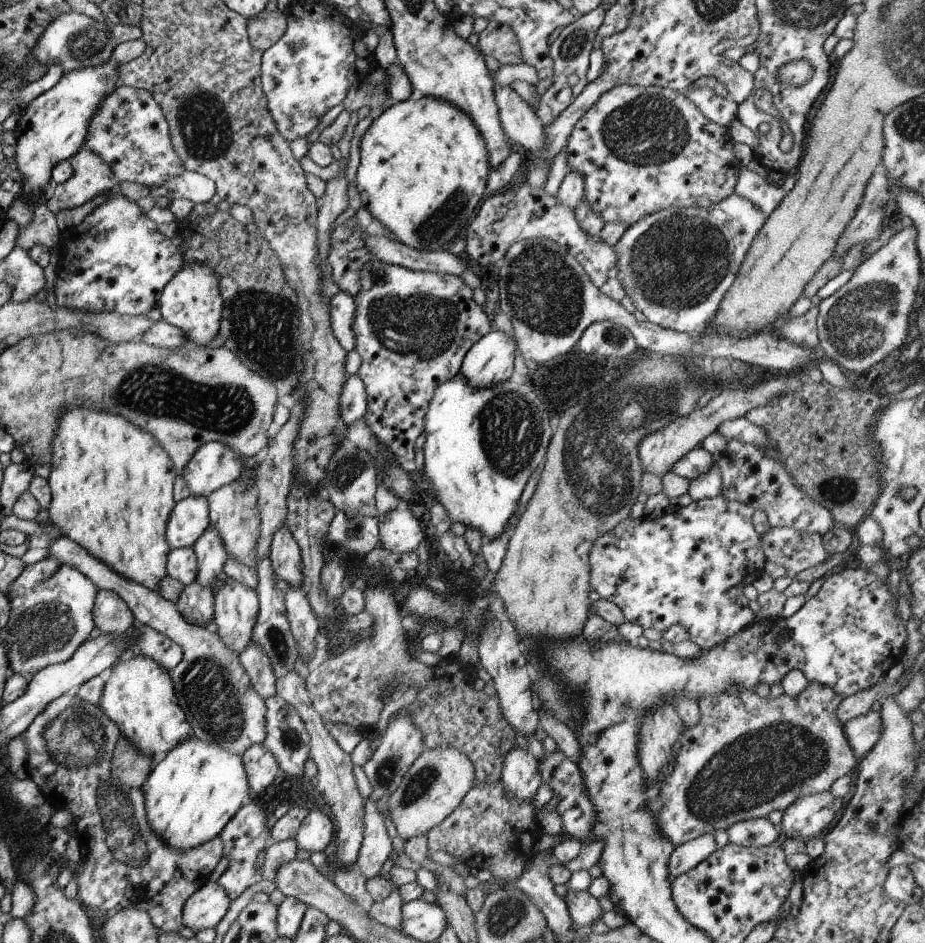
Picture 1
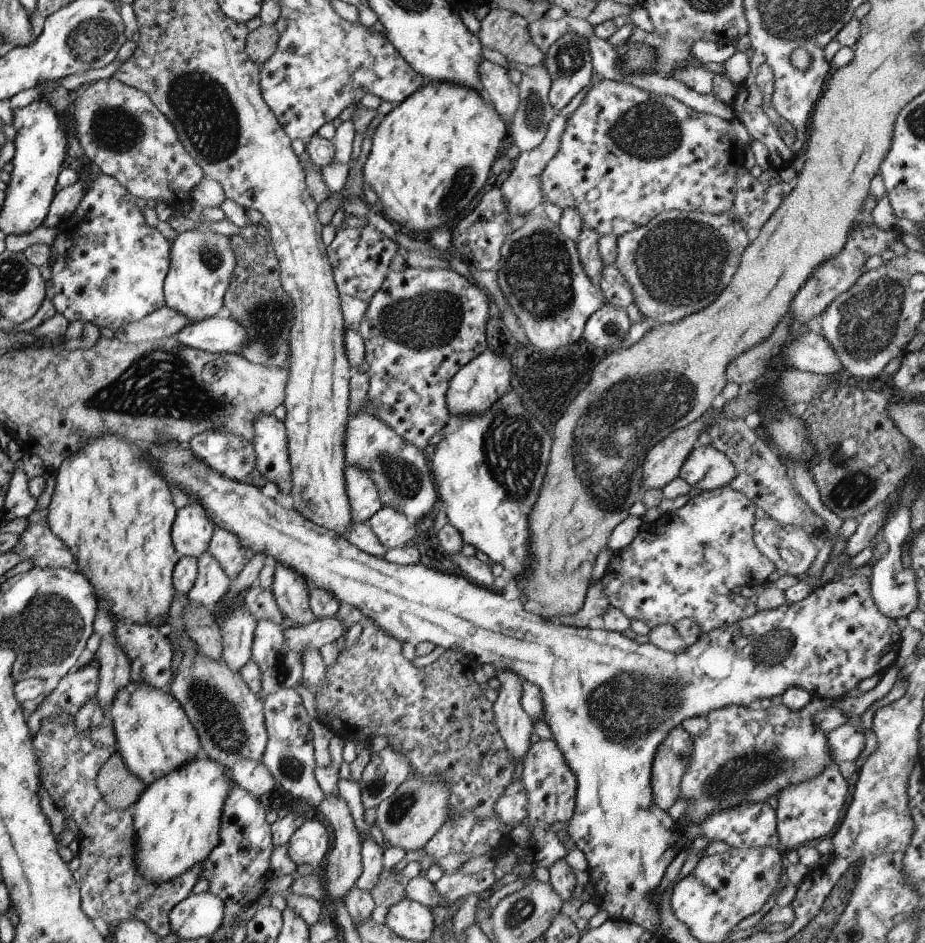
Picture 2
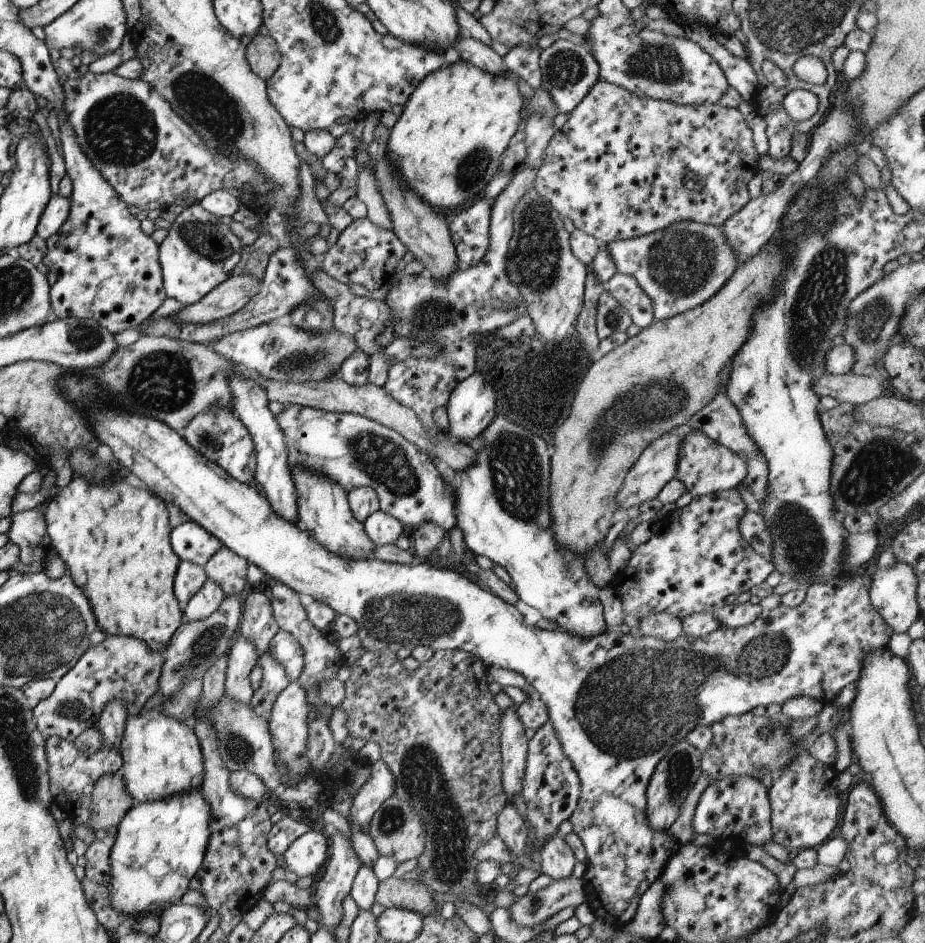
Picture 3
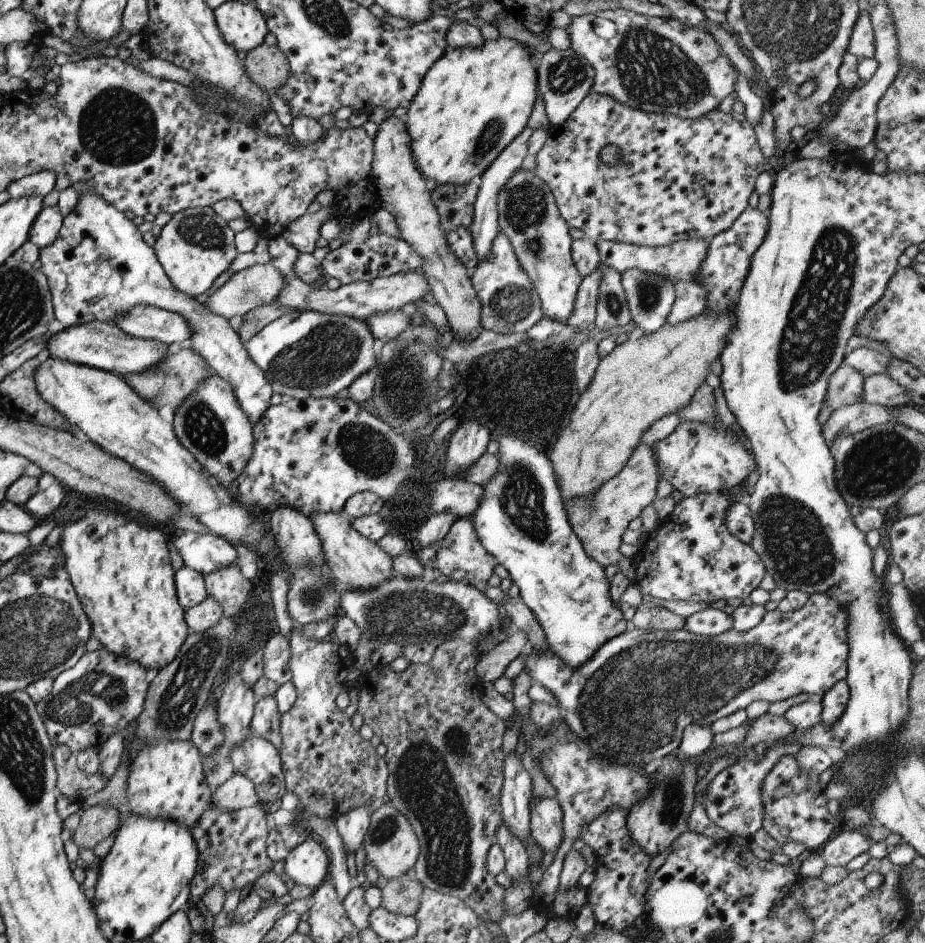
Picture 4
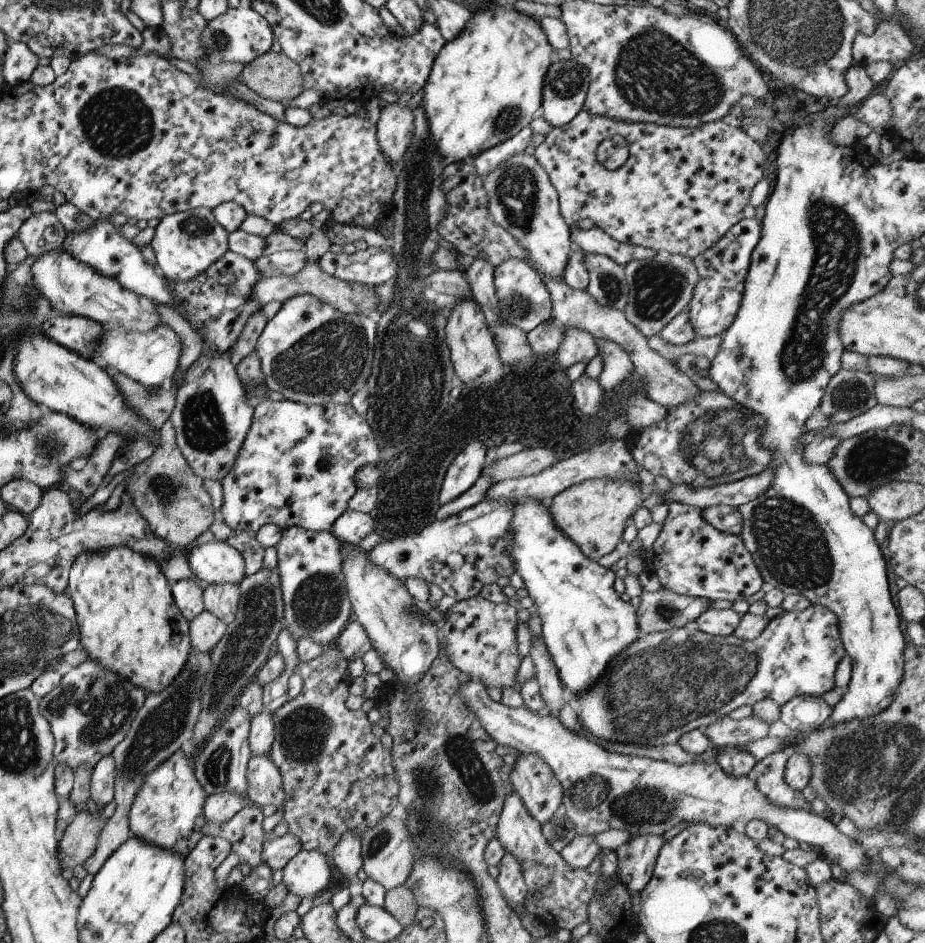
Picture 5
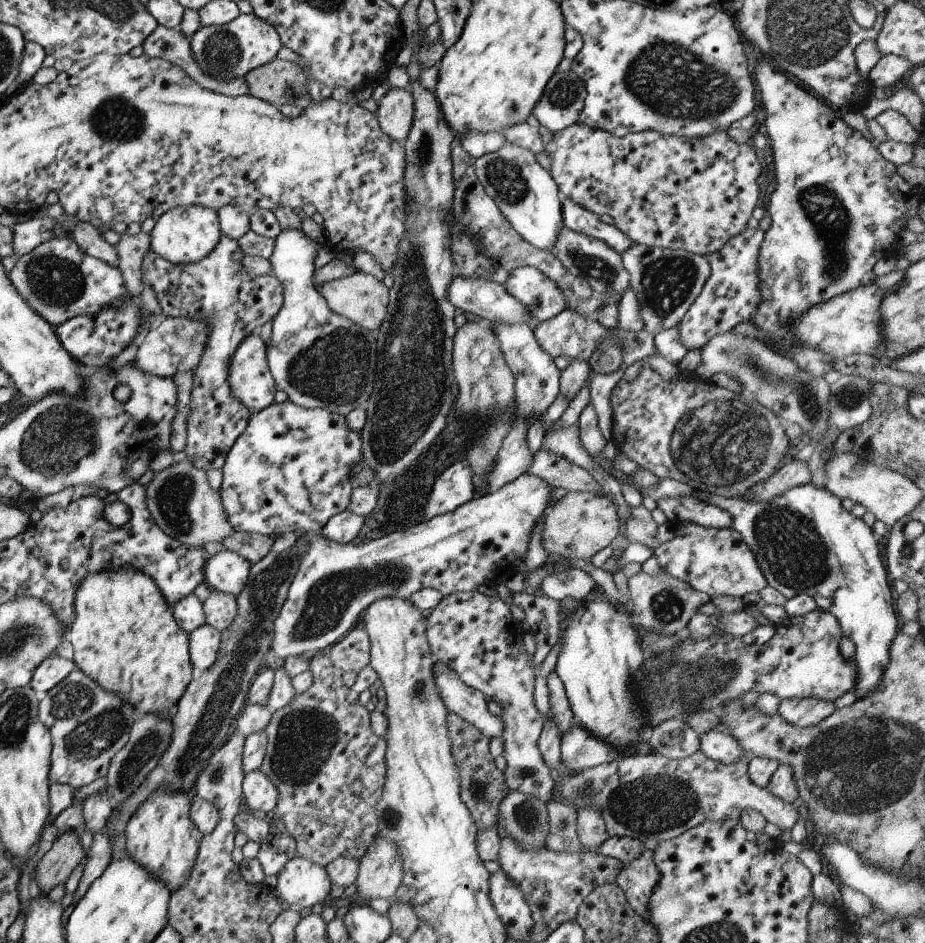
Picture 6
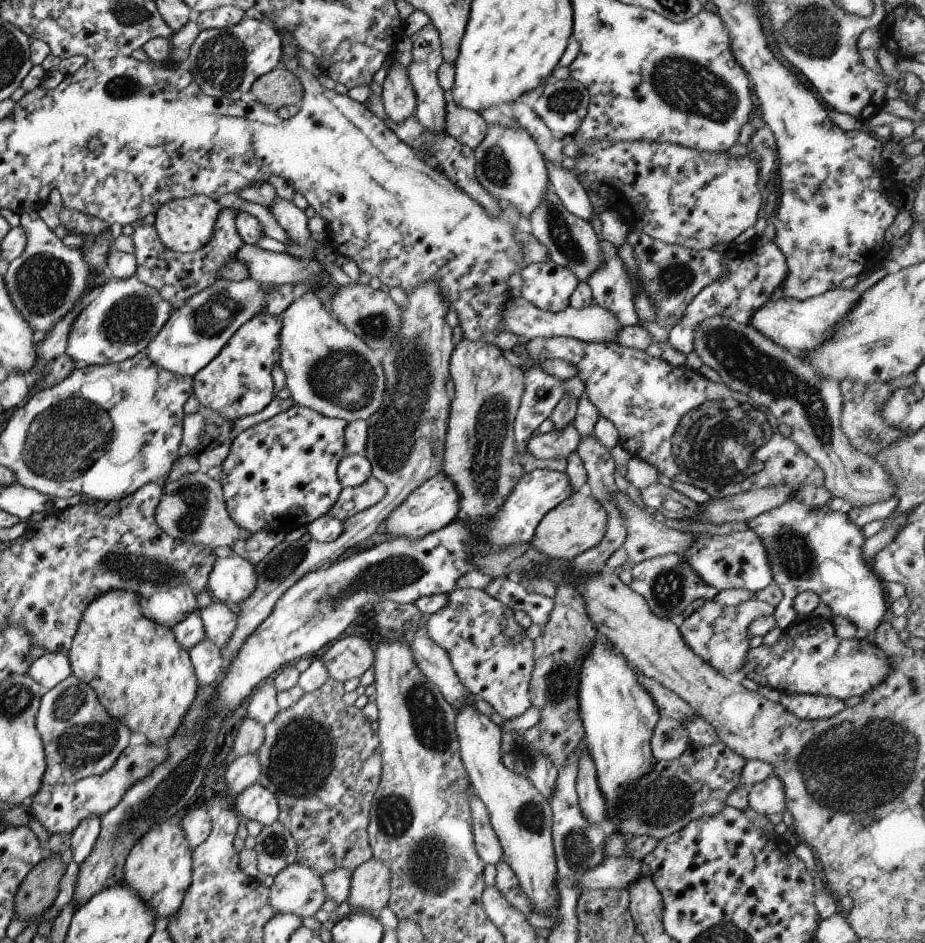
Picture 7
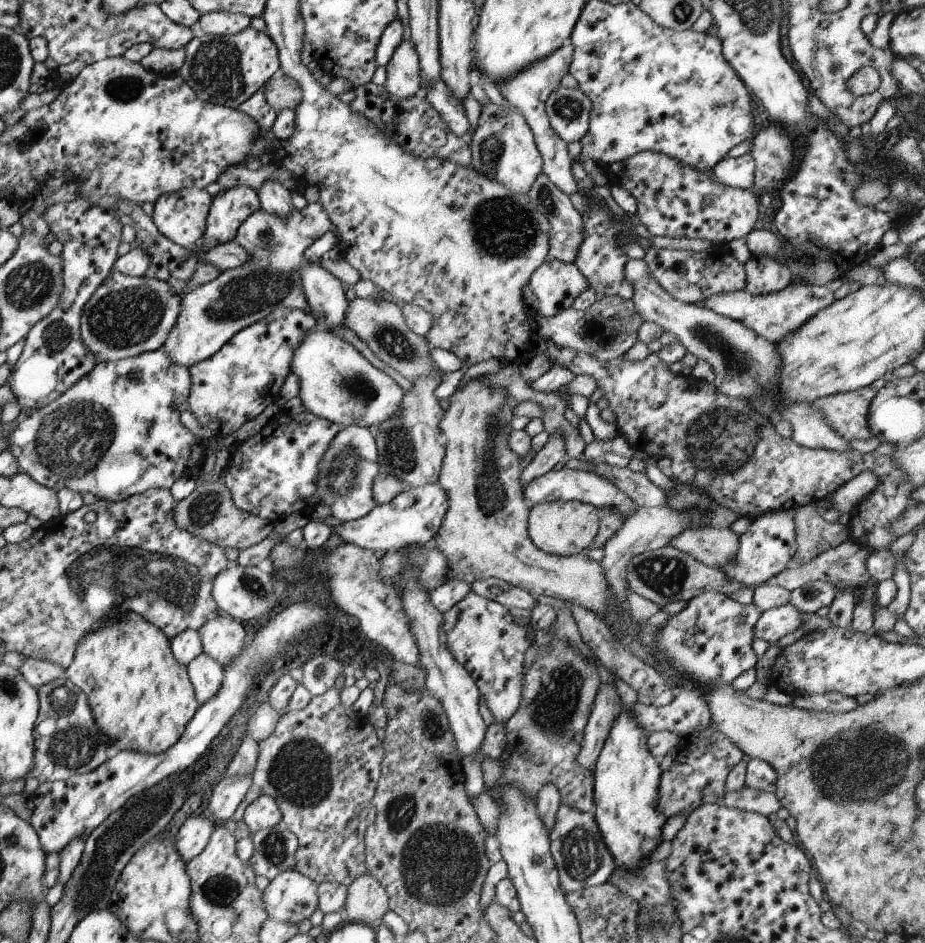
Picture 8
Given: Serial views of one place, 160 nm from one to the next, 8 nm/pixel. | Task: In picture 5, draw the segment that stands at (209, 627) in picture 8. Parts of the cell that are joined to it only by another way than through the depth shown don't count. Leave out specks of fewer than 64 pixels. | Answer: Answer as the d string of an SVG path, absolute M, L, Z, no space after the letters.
M207 585L202 590L204 610L228 625L234 619L239 595L238 585Z

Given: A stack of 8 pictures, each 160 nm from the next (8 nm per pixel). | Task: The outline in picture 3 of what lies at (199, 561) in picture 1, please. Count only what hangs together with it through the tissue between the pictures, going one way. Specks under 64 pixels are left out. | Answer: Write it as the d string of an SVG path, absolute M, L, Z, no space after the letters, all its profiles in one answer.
M206 579L203 586L182 606L185 621L200 621L207 618L224 599L222 590L213 581Z

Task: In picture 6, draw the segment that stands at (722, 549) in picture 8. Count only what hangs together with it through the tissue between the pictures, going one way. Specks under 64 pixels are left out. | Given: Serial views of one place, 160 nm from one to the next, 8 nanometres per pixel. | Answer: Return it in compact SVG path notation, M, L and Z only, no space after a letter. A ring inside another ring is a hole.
M545 451L535 452L528 473L549 483L553 489L564 488L566 491L583 491L606 496L601 486L585 469ZM643 505L629 508L630 514L623 524L623 536L629 543L638 542L653 550L656 545L659 545L655 541L658 525Z

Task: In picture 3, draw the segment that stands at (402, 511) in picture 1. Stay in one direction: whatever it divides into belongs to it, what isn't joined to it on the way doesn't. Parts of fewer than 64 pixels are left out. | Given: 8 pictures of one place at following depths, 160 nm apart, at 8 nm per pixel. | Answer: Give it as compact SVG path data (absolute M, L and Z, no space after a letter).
M379 510L367 516L362 525L364 533L376 547L391 544L399 535L407 533L396 518Z

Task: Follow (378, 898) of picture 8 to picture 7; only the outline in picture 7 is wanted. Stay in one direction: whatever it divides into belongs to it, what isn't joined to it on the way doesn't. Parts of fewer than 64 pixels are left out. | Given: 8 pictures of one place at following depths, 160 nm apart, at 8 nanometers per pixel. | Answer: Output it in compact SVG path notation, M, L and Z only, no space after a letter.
M373 858L366 860L351 873L348 908L376 916L388 906L389 885L390 873L384 863Z

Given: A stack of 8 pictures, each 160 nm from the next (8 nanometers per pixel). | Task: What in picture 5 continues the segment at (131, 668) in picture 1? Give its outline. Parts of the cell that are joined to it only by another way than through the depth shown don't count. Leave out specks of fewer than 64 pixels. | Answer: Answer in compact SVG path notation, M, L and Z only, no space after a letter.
M185 748L177 749L145 775L128 812L128 833L133 838L171 851L183 860L202 837L201 830L205 824L202 804L206 794L198 785L192 770L193 758L189 758Z

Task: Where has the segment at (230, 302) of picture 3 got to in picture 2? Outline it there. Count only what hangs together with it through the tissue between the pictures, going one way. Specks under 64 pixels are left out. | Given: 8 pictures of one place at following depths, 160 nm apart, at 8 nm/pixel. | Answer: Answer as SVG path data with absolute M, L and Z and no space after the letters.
M163 306L144 316L141 321L129 323L123 328L113 332L114 338L122 343L138 343L141 341L150 341L163 337L175 336L185 325L188 325L189 319L186 319L180 312L174 311L172 308Z

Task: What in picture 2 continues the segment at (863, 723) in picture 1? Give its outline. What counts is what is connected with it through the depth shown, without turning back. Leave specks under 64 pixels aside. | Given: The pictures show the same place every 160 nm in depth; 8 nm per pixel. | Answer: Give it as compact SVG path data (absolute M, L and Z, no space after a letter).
M845 722L845 724L826 733L826 747L831 762L855 761L863 748L863 731L864 728L862 726L854 728Z

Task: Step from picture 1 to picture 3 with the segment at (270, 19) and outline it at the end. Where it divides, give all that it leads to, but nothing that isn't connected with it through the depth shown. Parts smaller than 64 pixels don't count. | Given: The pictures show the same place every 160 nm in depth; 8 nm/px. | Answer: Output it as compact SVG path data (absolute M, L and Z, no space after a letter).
M258 34L246 44L244 55L253 74L264 82L275 72L280 63L280 54L276 42L271 37Z

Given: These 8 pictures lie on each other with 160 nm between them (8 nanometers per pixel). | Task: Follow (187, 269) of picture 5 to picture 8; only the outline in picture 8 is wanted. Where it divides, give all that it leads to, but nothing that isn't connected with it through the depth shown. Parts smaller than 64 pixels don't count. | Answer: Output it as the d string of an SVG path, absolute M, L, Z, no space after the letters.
M182 188L172 193L161 194L153 203L151 220L155 228L165 238L171 239L176 245L191 250L199 243L204 233L204 226L212 196L205 189Z

